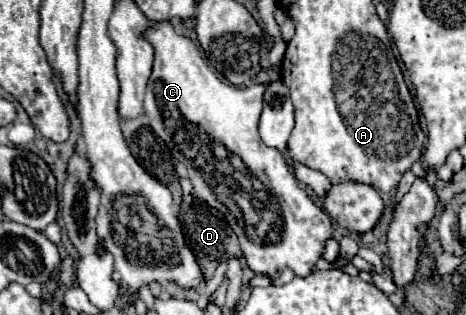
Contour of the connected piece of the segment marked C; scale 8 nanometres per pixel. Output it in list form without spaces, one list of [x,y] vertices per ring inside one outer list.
[[[150,21],[148,29],[142,33],[146,41],[154,47],[154,67],[148,81],[148,93],[144,99],[144,113],[150,121],[150,127],[156,135],[164,135],[166,143],[172,145],[176,121],[186,119],[202,127],[212,139],[220,141],[230,153],[238,155],[246,167],[264,183],[266,191],[270,191],[282,209],[282,237],[274,241],[274,245],[254,245],[246,233],[242,233],[240,225],[234,225],[234,233],[238,235],[240,247],[244,251],[244,259],[248,267],[256,275],[274,277],[282,269],[290,267],[298,277],[308,277],[320,259],[322,243],[332,237],[332,221],[318,207],[310,195],[298,185],[294,173],[284,163],[280,151],[266,147],[258,135],[258,121],[262,113],[262,93],[266,93],[266,85],[252,85],[244,89],[236,89],[220,78],[214,67],[208,65],[206,57],[198,51],[198,47],[184,35],[174,31],[172,21]]]

